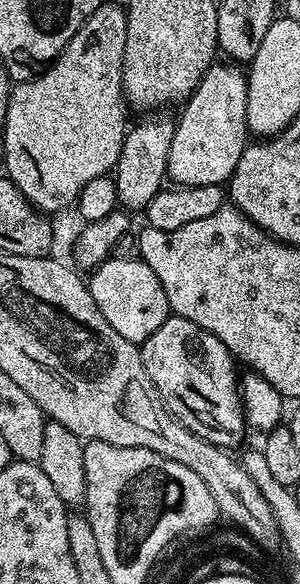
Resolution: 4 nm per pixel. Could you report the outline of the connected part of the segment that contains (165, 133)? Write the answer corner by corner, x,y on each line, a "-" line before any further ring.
148,111
141,117
144,118
137,125
135,122
124,134
122,155
118,155
118,163
114,170
118,202
128,211
135,211
134,209
142,211
150,203
150,199
154,199
154,195
158,195
158,191
165,188
166,178
168,177
168,152
176,130
173,114
168,114
168,111

